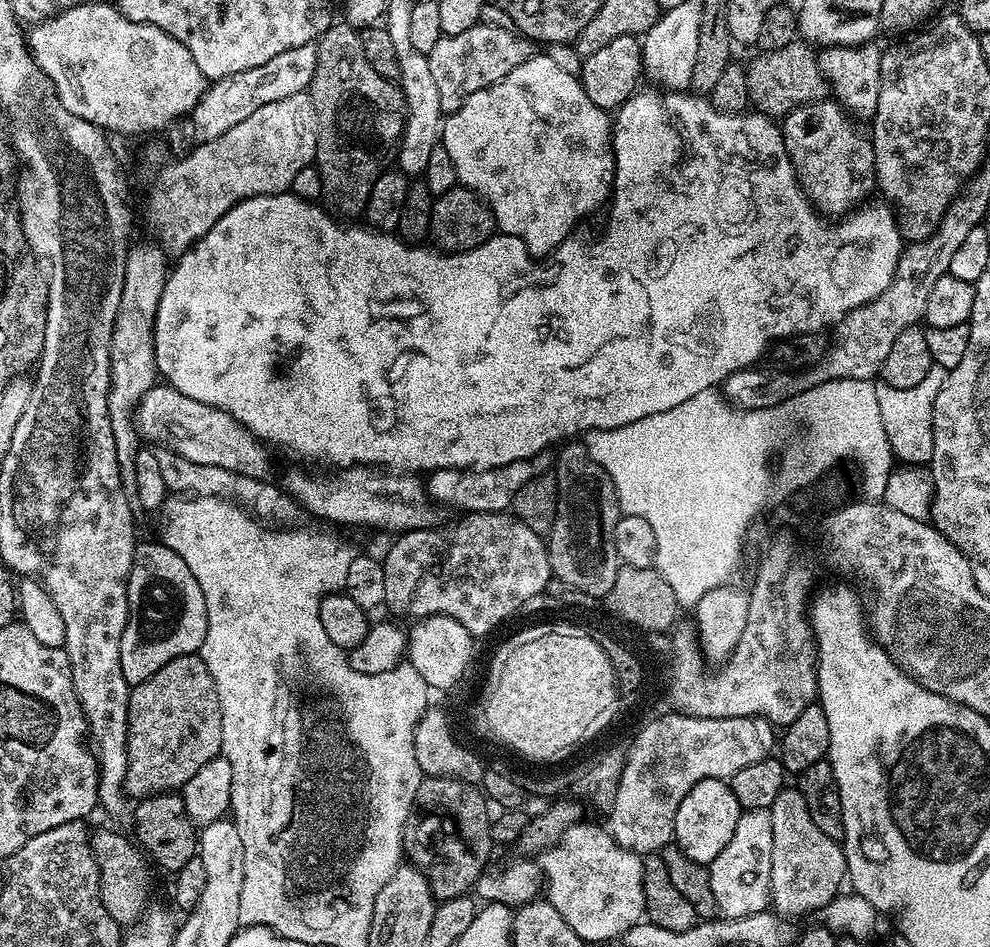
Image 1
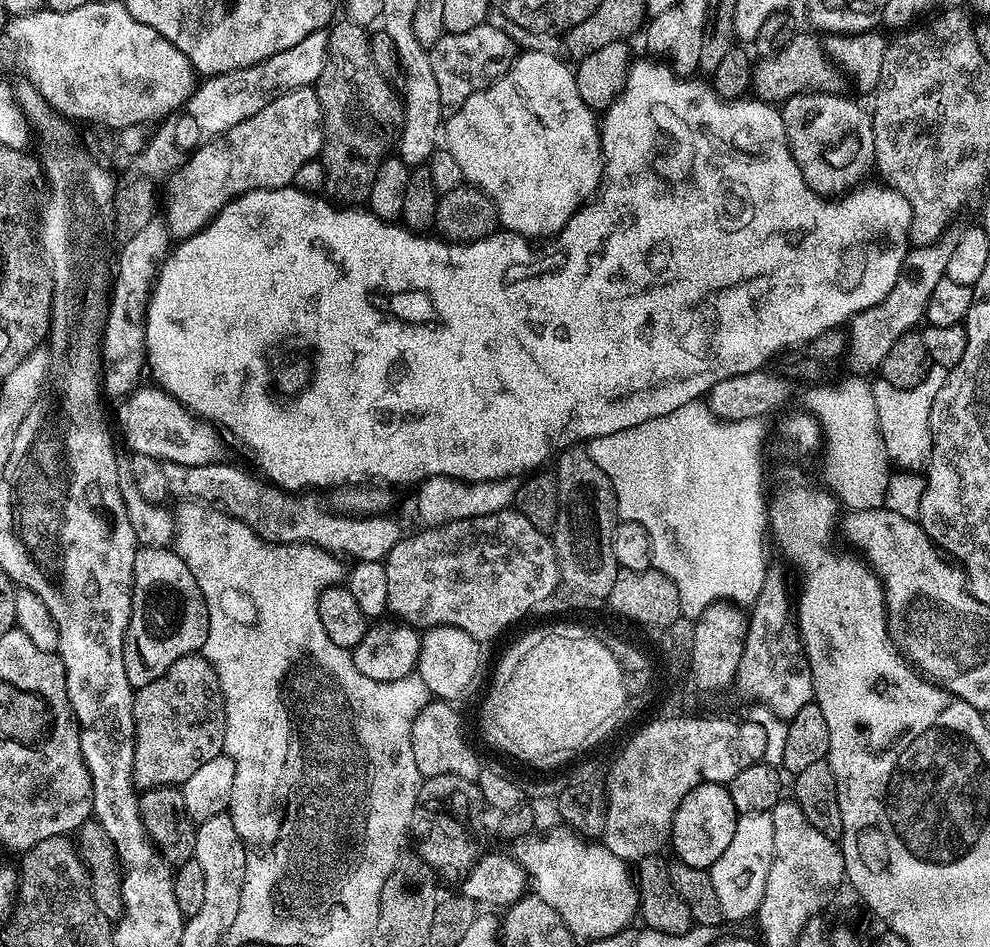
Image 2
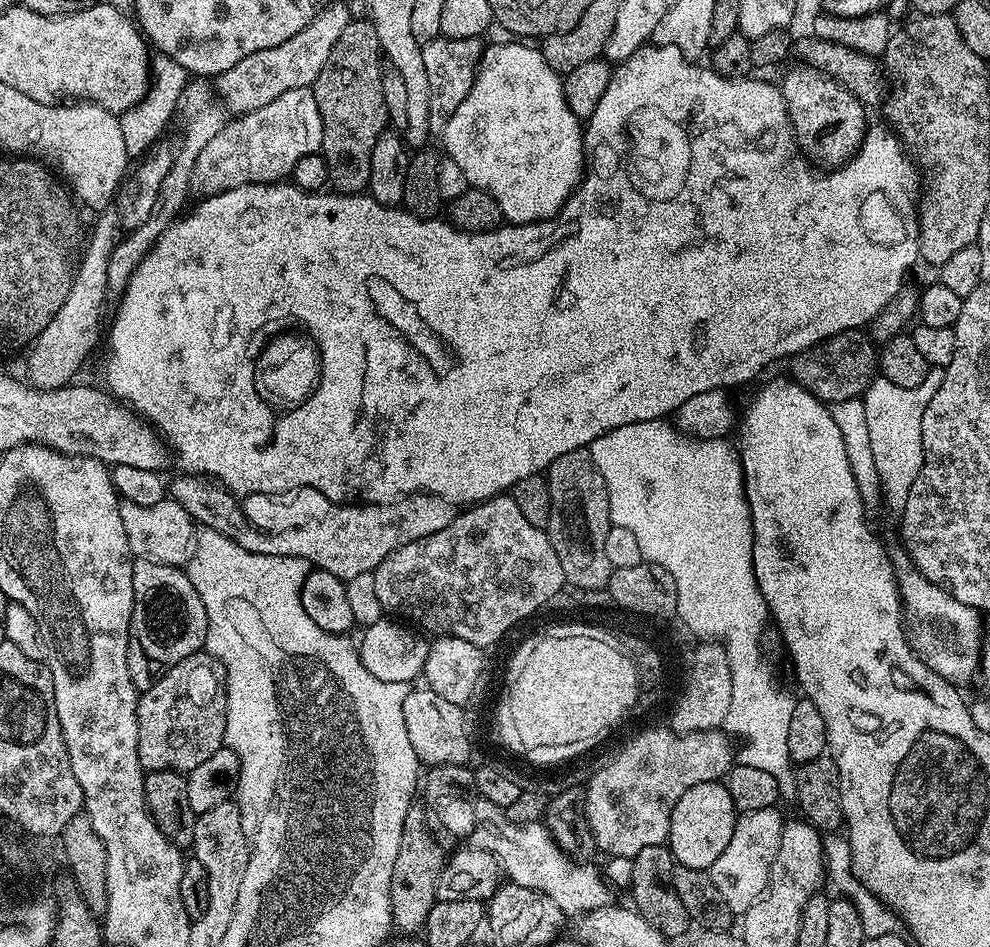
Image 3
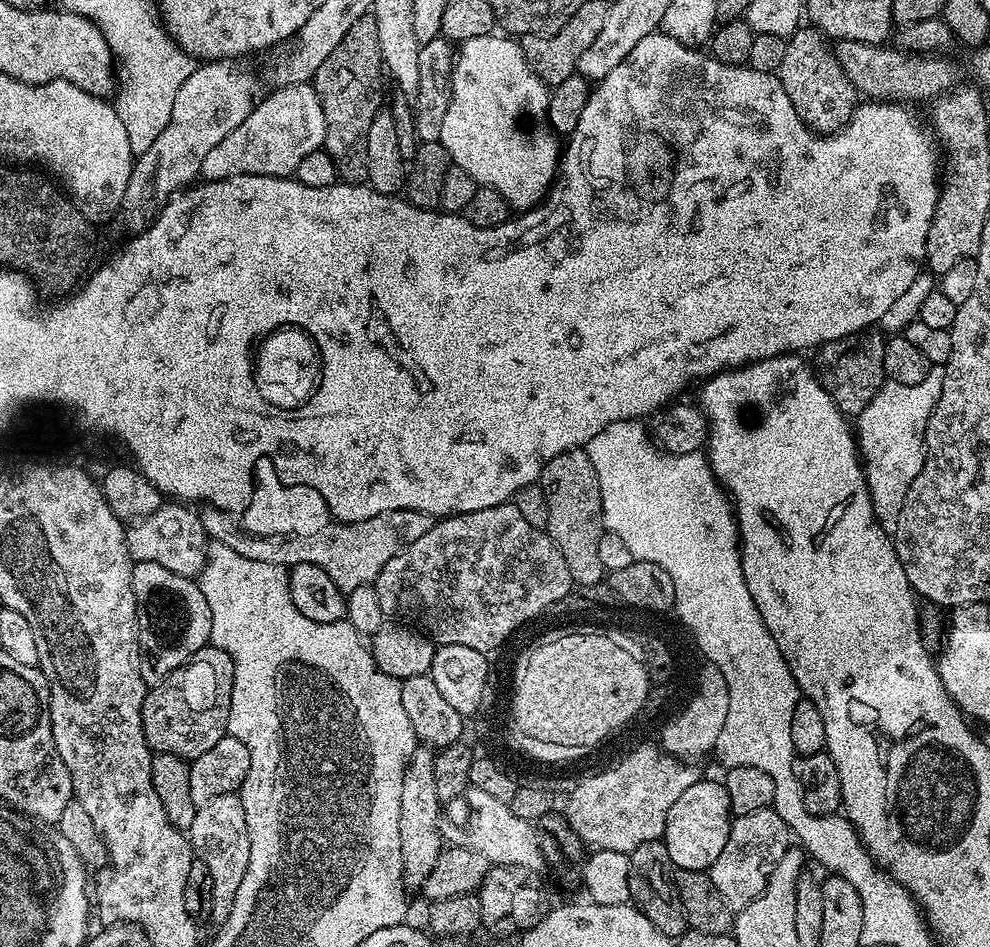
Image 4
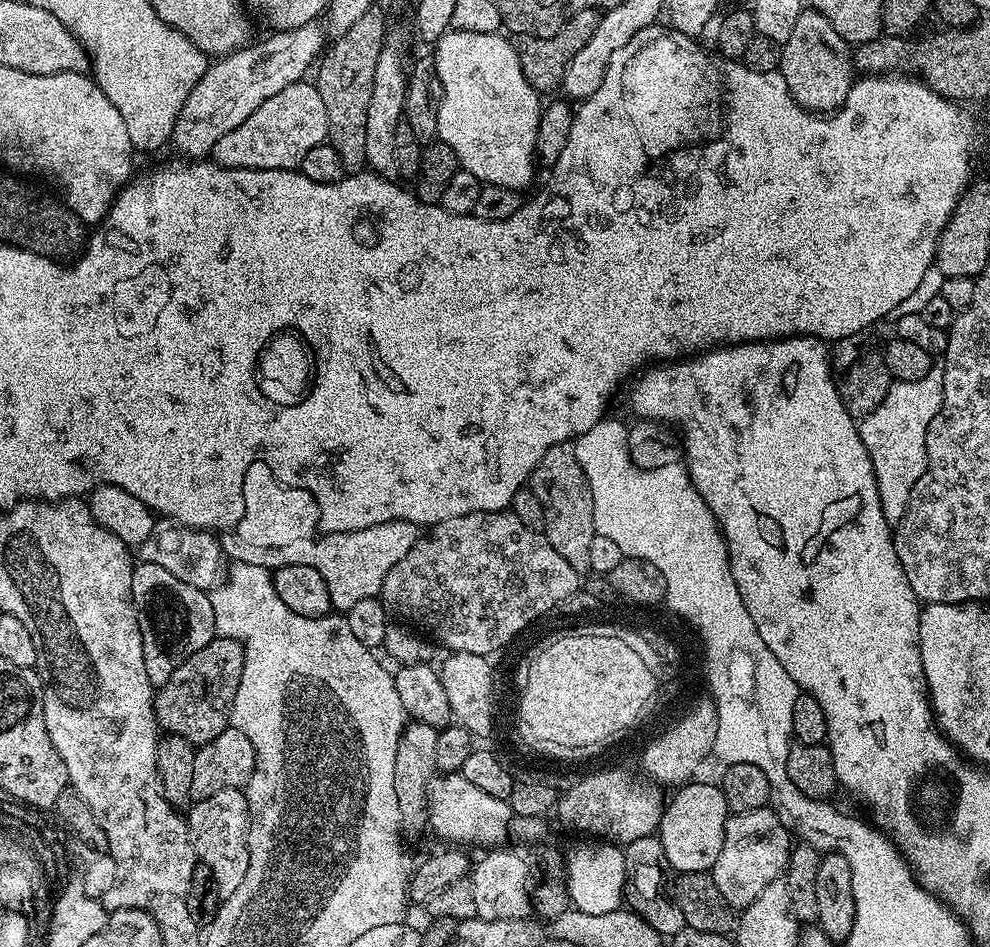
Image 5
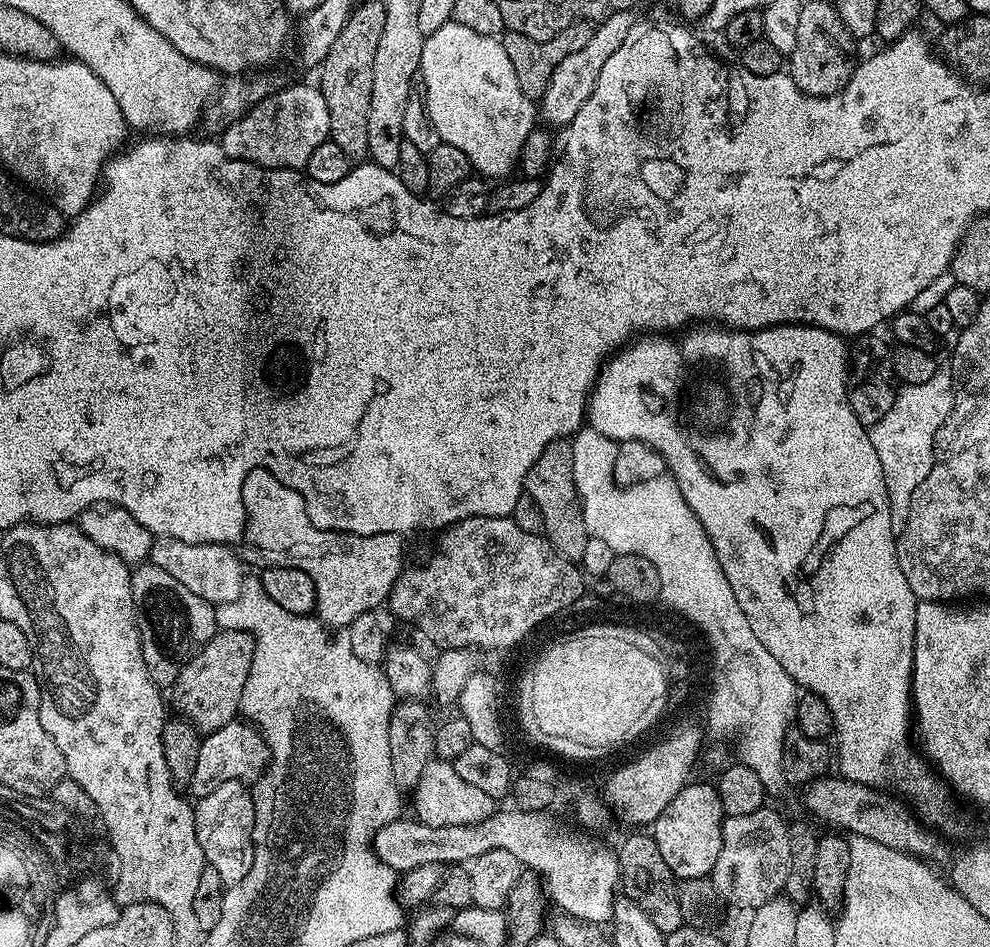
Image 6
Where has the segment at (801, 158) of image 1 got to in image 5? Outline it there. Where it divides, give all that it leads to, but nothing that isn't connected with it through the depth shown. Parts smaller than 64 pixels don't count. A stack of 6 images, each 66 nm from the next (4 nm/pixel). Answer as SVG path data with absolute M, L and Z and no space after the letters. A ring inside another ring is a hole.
M811 6L798 14L798 22L780 50L779 72L786 78L790 94L802 107L817 114L843 108L854 83L854 52L848 41L830 26L825 16Z

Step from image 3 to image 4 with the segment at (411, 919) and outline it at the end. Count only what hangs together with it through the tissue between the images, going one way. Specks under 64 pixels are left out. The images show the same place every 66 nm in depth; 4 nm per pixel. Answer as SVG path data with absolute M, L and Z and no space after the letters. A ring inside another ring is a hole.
M428 746L417 747L406 766L406 774L402 774L402 803L398 809L398 834L402 838L402 874L405 889L423 889L426 878L430 878L430 870L434 870L434 862L438 862L442 851L440 826L440 800L442 790L434 778L436 757Z

